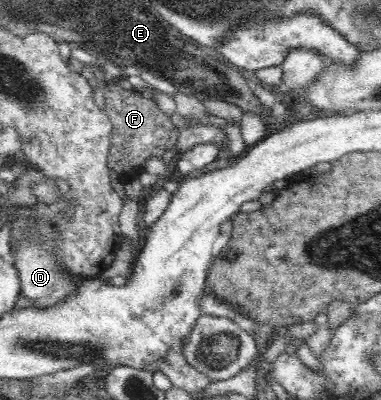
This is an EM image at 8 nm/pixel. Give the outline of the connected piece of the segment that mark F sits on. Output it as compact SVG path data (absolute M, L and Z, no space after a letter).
M109 80L106 87L103 89L105 96L105 112L109 115L112 122L112 136L111 145L108 151L107 166L110 171L114 171L122 179L126 173L133 173L133 169L142 169L142 163L146 163L146 159L154 157L161 158L166 149L175 149L176 141L180 135L181 130L172 124L170 116L164 114L158 104L150 98L144 98L140 93L132 90L123 89L117 80Z

